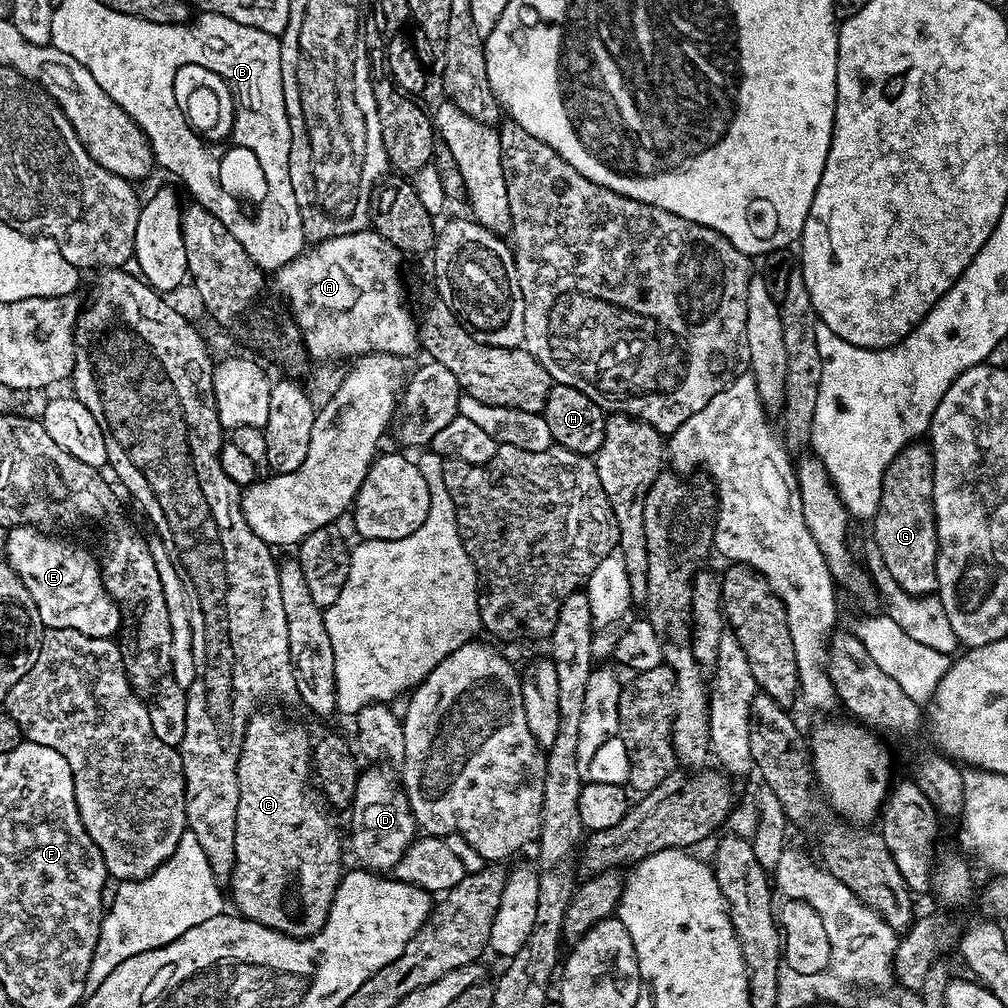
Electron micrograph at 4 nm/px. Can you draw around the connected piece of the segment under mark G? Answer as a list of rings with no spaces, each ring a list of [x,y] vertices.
[[[913,442],[894,458],[884,475],[882,498],[871,521],[871,538],[882,552],[882,562],[902,590],[914,596],[936,592],[936,515],[932,509],[934,466],[927,443]]]

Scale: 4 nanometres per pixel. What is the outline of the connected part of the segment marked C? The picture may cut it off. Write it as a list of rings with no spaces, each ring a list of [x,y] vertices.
[[[260,710],[249,719],[237,764],[240,801],[237,832],[234,834],[236,864],[230,877],[231,903],[232,900],[236,903],[235,911],[247,920],[287,936],[296,936],[299,940],[305,940],[322,930],[342,875],[340,836],[328,817],[329,809],[321,793],[314,787],[312,745],[313,741],[310,736],[308,740],[308,732],[302,725],[276,712]]]

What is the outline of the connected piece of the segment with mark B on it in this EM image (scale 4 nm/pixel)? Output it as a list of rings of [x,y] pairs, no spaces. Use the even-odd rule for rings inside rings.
[[[200,12],[196,17],[189,19],[186,24],[147,24],[145,28],[140,28],[140,113],[136,119],[136,125],[143,130],[146,138],[152,147],[152,155],[155,163],[160,164],[164,168],[169,168],[174,175],[180,176],[182,183],[188,187],[188,192],[192,195],[191,199],[195,203],[200,204],[206,210],[210,210],[210,214],[214,214],[218,218],[218,222],[222,222],[222,226],[226,226],[226,230],[230,230],[230,234],[234,234],[234,238],[238,238],[238,242],[242,242],[242,250],[246,250],[246,254],[250,254],[250,258],[258,267],[264,269],[265,273],[272,274],[282,267],[284,264],[290,262],[301,256],[301,253],[306,248],[306,237],[304,235],[304,219],[300,213],[298,202],[294,198],[294,186],[290,186],[290,122],[286,114],[286,102],[282,94],[282,62],[280,61],[280,41],[275,36],[266,34],[262,30],[254,30],[254,26],[242,26],[242,22],[234,22],[234,18],[226,18],[222,14],[214,14],[213,12]]]

